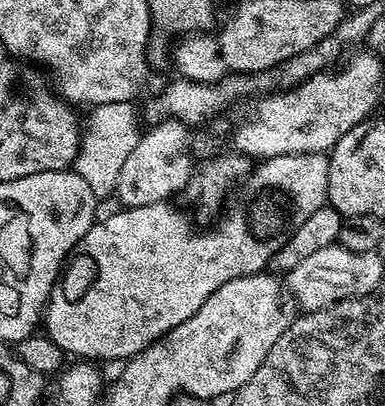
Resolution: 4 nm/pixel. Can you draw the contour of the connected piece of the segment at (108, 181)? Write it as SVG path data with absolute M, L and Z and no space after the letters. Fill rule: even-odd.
M111 102L110 104L98 104L83 124L81 145L77 151L75 170L91 186L91 190L99 198L112 197L117 190L119 182L119 169L131 150L135 150L139 139L137 132L137 112L130 102Z

